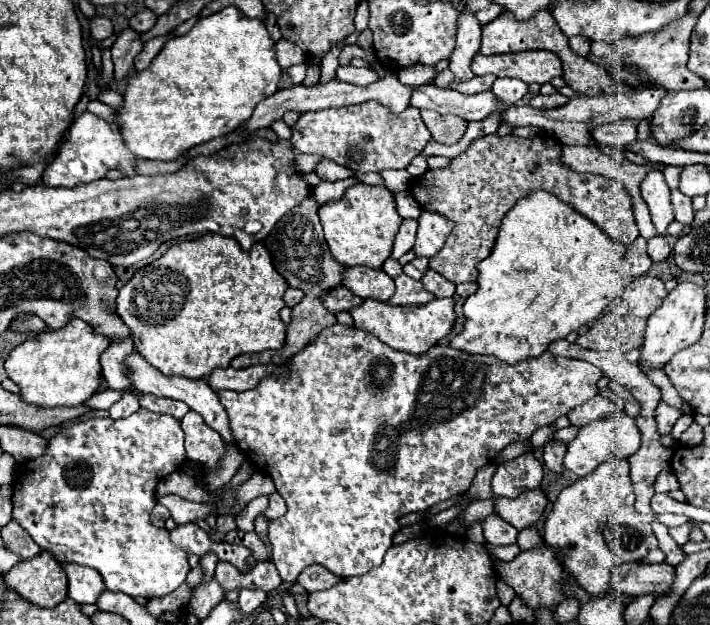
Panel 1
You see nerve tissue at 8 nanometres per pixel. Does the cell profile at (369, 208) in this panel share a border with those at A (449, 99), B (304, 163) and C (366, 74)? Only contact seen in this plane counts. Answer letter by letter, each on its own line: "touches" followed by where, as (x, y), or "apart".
A: apart
B: apart
C: apart

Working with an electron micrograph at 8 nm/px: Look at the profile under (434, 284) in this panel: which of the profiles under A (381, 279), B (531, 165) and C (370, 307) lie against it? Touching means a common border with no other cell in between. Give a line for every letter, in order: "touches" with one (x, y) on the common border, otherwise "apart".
A: apart
B: touches (442, 276)
C: touches (444, 297)

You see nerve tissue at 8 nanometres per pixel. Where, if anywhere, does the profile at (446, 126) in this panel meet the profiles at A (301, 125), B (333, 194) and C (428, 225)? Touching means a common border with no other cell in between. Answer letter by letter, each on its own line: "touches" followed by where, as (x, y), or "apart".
A: touches (425, 124)
B: apart
C: apart

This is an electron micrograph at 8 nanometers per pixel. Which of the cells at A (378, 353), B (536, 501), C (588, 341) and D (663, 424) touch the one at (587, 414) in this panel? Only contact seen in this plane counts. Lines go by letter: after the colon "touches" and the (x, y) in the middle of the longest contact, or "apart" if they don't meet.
A: touches (582, 403)
B: apart
C: apart
D: apart

